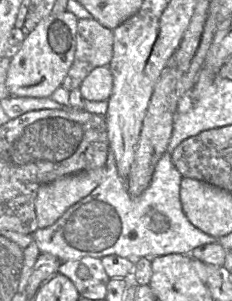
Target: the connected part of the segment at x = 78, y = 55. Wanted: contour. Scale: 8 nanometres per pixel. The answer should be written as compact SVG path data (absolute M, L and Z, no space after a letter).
M93 18L78 19L74 59L60 87L68 92L78 88L94 68L109 65L112 49L112 30Z

